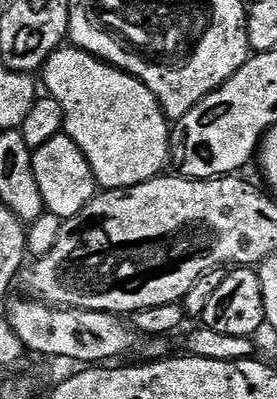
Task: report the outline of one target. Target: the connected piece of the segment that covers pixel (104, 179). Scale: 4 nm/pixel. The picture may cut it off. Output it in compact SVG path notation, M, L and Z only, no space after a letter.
M63 46L46 59L40 80L45 91L64 110L64 132L80 148L91 166L97 187L102 190L131 188L140 182L148 182L154 176L163 175L170 158L171 121L162 113L160 102L135 76L121 72L113 64L98 59L90 52L73 46Z

